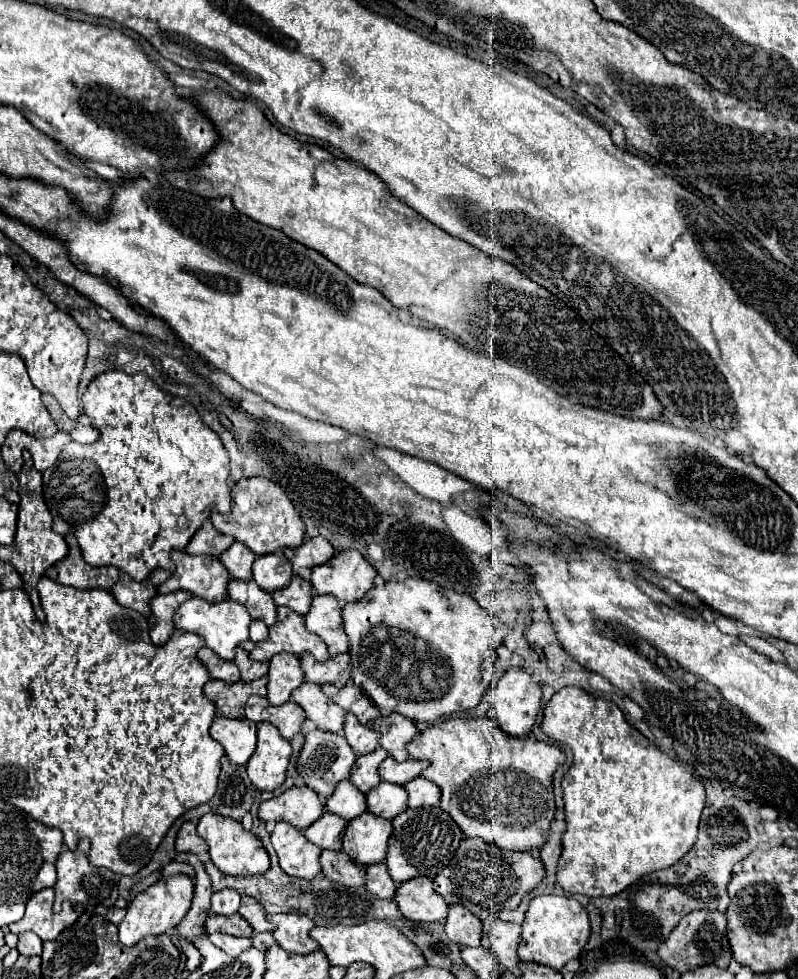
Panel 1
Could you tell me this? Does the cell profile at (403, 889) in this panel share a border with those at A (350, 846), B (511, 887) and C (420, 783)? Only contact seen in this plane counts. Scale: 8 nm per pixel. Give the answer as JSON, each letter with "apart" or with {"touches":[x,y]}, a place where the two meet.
{"A":"apart","B":{"touches":[438,893]},"C":"apart"}

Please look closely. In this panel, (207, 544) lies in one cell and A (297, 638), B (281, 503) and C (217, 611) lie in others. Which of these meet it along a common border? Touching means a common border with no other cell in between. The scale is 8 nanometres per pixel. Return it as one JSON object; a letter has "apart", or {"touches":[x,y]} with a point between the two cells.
{"A":"apart","B":{"touches":[220,532]},"C":"apart"}

